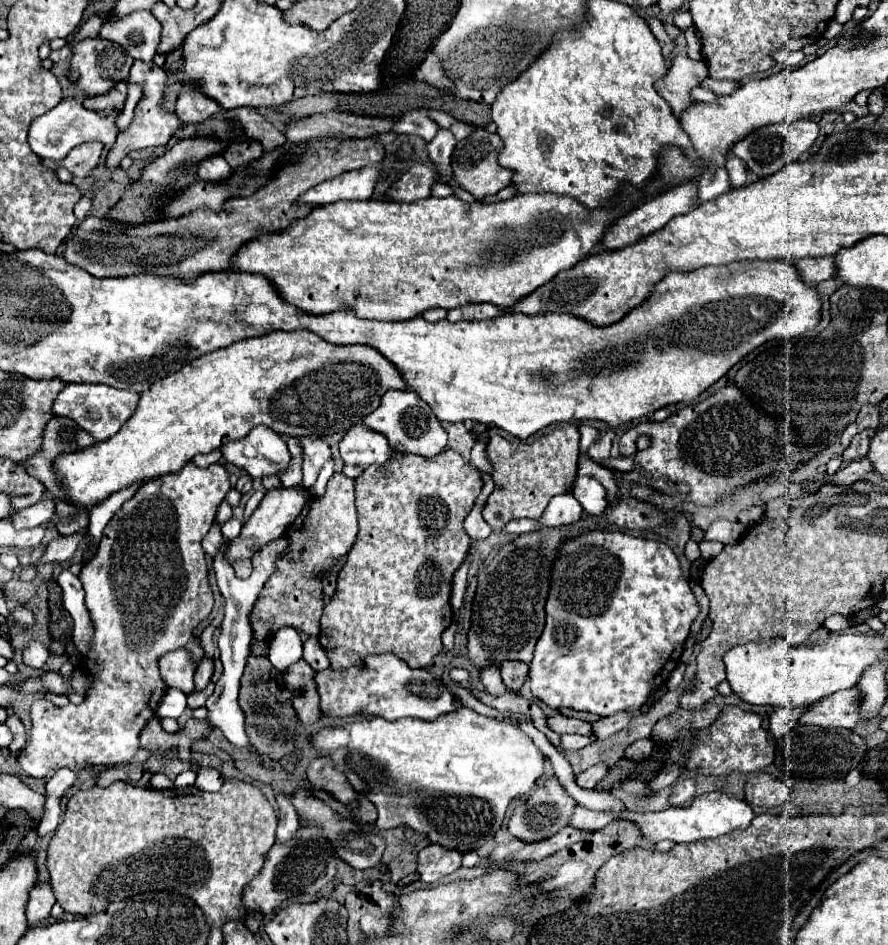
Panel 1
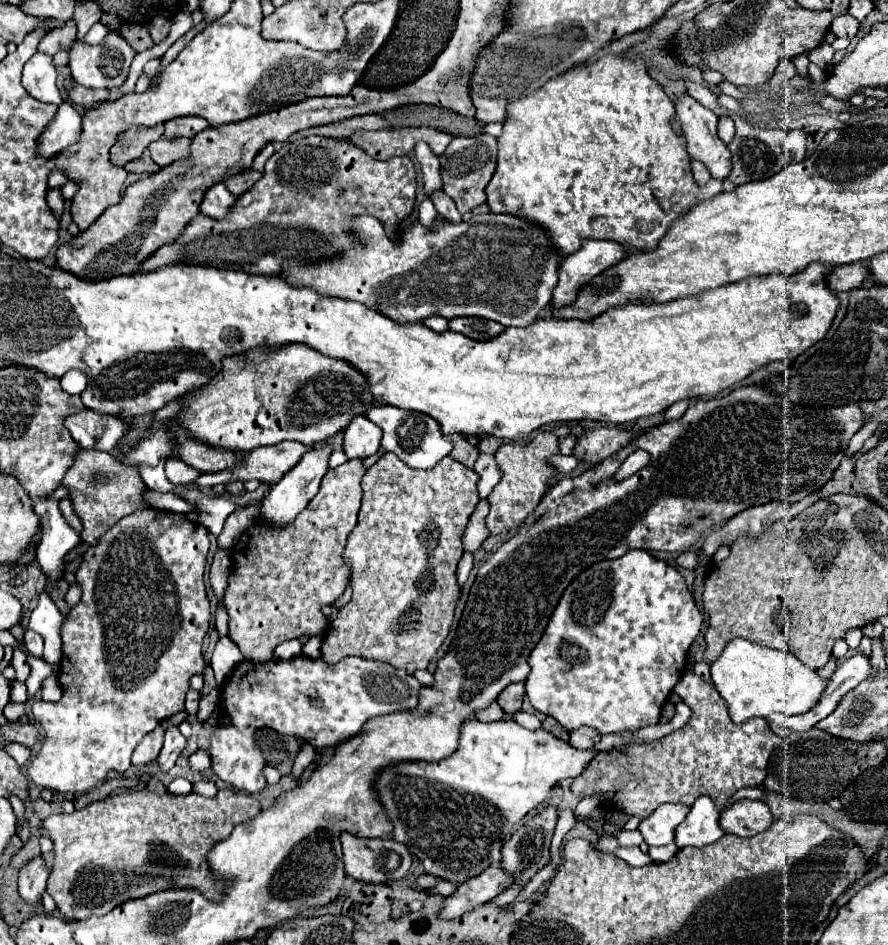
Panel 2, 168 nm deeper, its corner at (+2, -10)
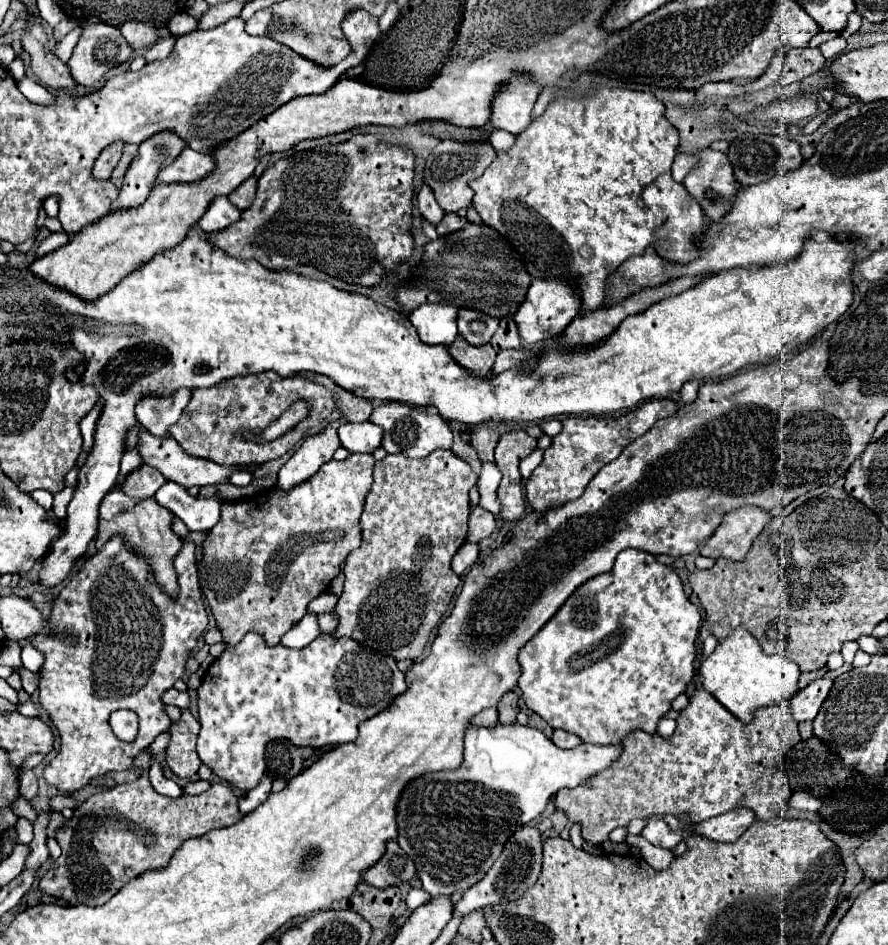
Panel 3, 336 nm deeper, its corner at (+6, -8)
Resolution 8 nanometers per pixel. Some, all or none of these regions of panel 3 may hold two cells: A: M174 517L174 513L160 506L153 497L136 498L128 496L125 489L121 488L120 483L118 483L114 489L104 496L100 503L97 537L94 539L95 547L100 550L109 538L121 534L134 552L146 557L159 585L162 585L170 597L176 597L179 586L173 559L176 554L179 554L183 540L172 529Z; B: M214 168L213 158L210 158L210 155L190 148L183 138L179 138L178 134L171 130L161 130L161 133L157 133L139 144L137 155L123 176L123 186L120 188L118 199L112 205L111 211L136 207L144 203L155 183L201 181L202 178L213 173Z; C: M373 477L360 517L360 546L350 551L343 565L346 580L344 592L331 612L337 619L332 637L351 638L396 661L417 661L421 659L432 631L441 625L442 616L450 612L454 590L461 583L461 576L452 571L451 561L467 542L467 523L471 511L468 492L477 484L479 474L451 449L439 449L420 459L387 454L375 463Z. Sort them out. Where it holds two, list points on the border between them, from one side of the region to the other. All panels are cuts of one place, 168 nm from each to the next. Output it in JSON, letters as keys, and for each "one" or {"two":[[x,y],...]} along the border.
{"A":"one","B":{"two":[[187,145],[156,174],[157,182]]},"C":"one"}

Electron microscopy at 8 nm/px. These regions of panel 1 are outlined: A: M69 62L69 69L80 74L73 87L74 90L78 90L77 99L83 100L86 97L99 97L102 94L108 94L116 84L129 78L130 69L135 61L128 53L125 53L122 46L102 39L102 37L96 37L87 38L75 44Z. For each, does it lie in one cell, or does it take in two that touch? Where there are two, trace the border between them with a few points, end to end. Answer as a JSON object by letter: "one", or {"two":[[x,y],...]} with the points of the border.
{"A":"one"}

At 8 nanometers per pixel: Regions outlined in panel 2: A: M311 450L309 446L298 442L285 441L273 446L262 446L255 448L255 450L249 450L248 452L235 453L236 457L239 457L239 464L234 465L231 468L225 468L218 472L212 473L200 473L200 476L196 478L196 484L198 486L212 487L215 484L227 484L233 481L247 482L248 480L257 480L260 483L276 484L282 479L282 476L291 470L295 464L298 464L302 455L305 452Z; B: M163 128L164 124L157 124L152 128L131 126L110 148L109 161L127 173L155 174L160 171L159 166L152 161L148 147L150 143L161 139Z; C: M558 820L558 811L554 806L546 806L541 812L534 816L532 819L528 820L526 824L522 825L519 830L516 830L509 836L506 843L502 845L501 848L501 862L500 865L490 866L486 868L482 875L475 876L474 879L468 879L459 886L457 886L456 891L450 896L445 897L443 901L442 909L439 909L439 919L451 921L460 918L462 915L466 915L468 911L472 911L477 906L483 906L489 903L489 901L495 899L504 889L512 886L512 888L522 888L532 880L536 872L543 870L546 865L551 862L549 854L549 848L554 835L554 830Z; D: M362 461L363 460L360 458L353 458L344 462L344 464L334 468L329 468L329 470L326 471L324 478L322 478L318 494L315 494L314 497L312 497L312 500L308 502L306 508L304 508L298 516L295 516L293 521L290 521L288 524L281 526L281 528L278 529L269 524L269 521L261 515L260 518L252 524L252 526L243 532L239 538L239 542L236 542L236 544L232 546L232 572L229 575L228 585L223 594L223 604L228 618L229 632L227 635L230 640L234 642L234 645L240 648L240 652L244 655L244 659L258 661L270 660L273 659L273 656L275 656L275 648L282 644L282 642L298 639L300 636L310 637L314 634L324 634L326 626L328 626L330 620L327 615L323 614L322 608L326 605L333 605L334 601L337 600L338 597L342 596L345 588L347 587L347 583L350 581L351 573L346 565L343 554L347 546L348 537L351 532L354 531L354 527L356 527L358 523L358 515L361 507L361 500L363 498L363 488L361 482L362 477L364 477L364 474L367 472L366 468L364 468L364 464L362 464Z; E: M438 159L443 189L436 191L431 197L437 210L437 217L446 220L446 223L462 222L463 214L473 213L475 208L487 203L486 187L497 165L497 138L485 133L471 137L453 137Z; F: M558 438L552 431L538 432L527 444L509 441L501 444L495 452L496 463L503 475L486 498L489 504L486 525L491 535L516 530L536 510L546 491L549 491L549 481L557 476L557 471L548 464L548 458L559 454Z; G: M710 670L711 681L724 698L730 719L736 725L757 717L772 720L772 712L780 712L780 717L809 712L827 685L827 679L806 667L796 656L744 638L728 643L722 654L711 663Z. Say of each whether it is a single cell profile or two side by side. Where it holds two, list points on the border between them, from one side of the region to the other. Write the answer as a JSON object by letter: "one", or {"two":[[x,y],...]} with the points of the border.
{"A":"one","B":{"two":[[147,148],[138,157],[128,161],[123,167]]},"C":{"two":[[500,864],[501,869],[513,880],[511,885]]},"D":"one","E":{"two":[[443,189],[453,202],[462,214]]},"F":"one","G":"one"}

